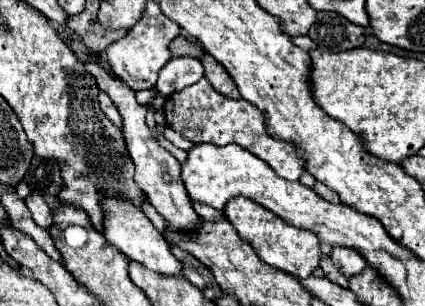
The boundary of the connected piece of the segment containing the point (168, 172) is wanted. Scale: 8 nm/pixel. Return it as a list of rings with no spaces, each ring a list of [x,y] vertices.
[[[60,26],[60,28],[58,28],[58,34],[60,34],[60,38],[72,48],[72,52],[76,54],[76,58],[86,64],[86,70],[96,78],[98,88],[100,88],[102,92],[106,92],[106,94],[112,98],[112,102],[118,106],[118,110],[120,110],[120,114],[122,114],[122,118],[124,118],[124,126],[122,126],[122,130],[124,130],[124,140],[126,140],[128,152],[130,152],[130,156],[132,156],[132,160],[134,160],[134,166],[136,166],[136,176],[134,176],[134,178],[136,178],[136,184],[144,190],[148,202],[150,202],[150,204],[156,208],[156,212],[166,220],[166,226],[168,226],[168,228],[172,228],[172,230],[176,230],[176,232],[192,232],[192,230],[196,230],[196,226],[202,224],[202,218],[194,212],[192,200],[188,198],[188,192],[184,190],[184,182],[180,180],[180,162],[156,142],[154,134],[150,132],[150,128],[148,128],[146,122],[144,122],[150,106],[148,106],[148,104],[146,104],[146,106],[138,104],[136,98],[134,98],[134,90],[130,90],[124,82],[120,82],[120,78],[116,78],[116,76],[108,74],[104,68],[100,68],[100,66],[96,64],[96,60],[92,58],[90,50],[82,44],[82,40],[80,40],[76,34],[72,34],[72,30],[70,30],[68,26]]]

